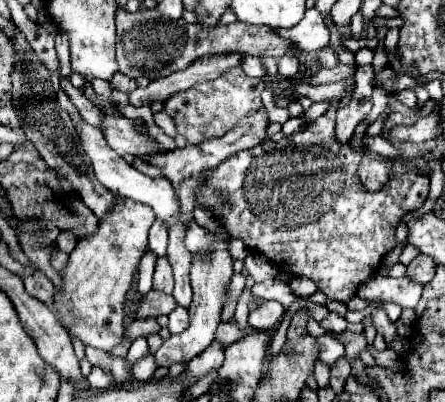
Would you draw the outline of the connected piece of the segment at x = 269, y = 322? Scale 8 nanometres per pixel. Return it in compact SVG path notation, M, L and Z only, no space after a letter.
M267 302L265 306L251 310L249 324L255 330L269 330L275 326L275 322L281 318L283 312L285 312L285 308L279 302Z

